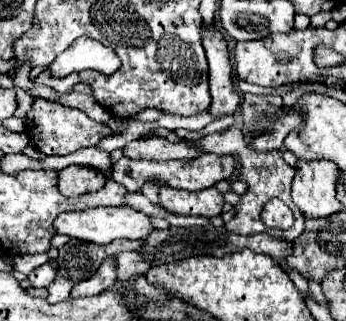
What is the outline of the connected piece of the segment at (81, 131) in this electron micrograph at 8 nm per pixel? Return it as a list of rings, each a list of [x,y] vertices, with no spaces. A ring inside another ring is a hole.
[[[36,99],[32,103],[32,109],[26,113],[26,135],[30,137],[32,147],[42,151],[44,155],[68,155],[78,149],[92,147],[100,139],[116,135],[116,131],[112,131],[108,125],[92,121],[80,109],[66,107],[66,105],[60,105],[54,101],[46,101],[46,99]]]

